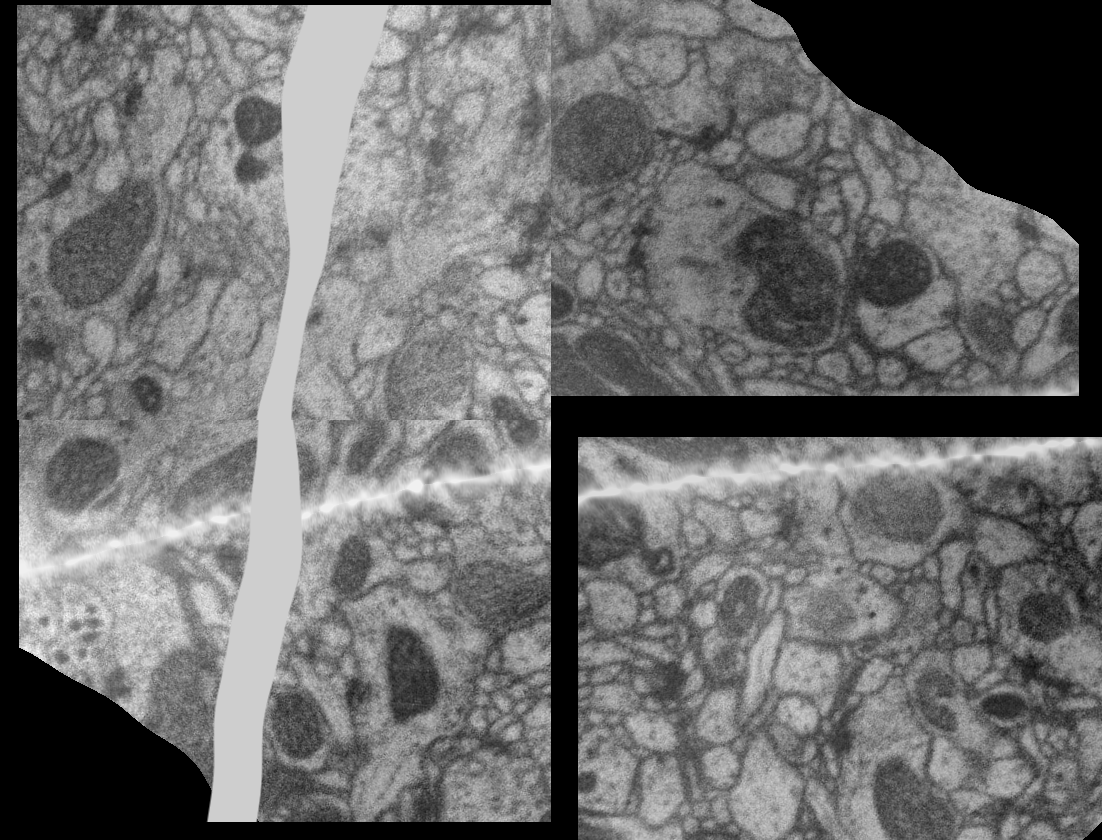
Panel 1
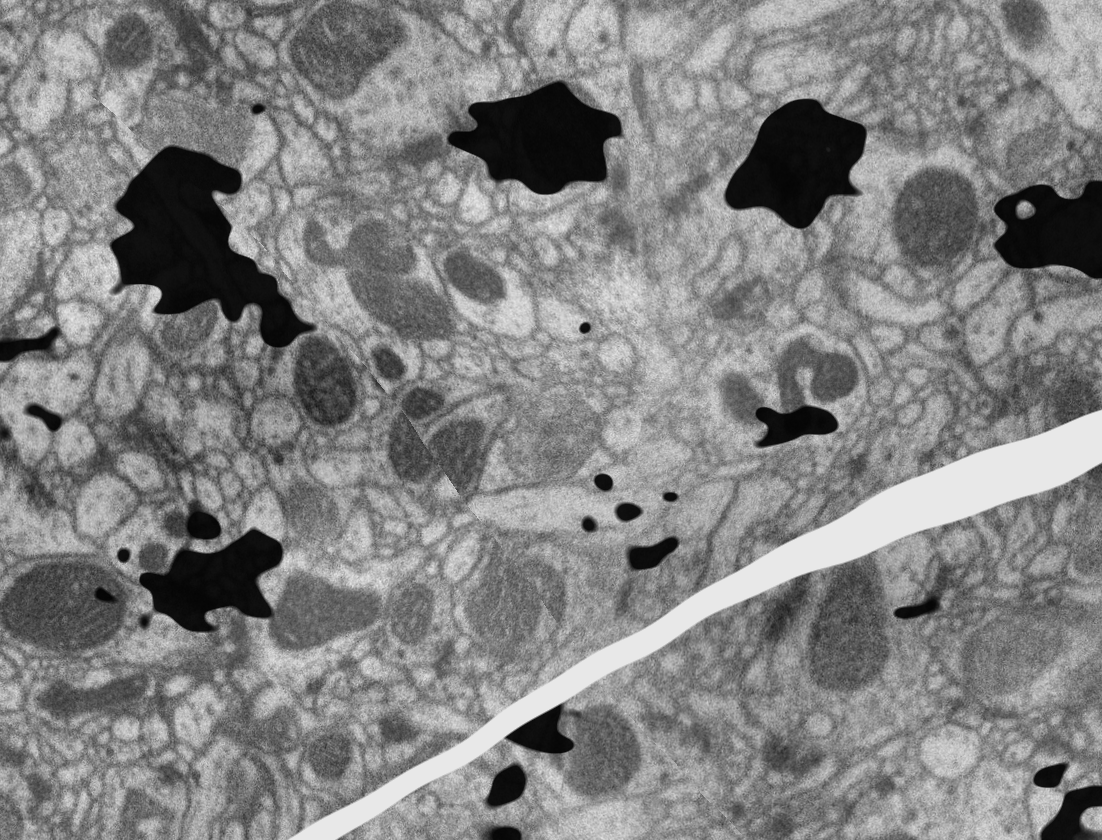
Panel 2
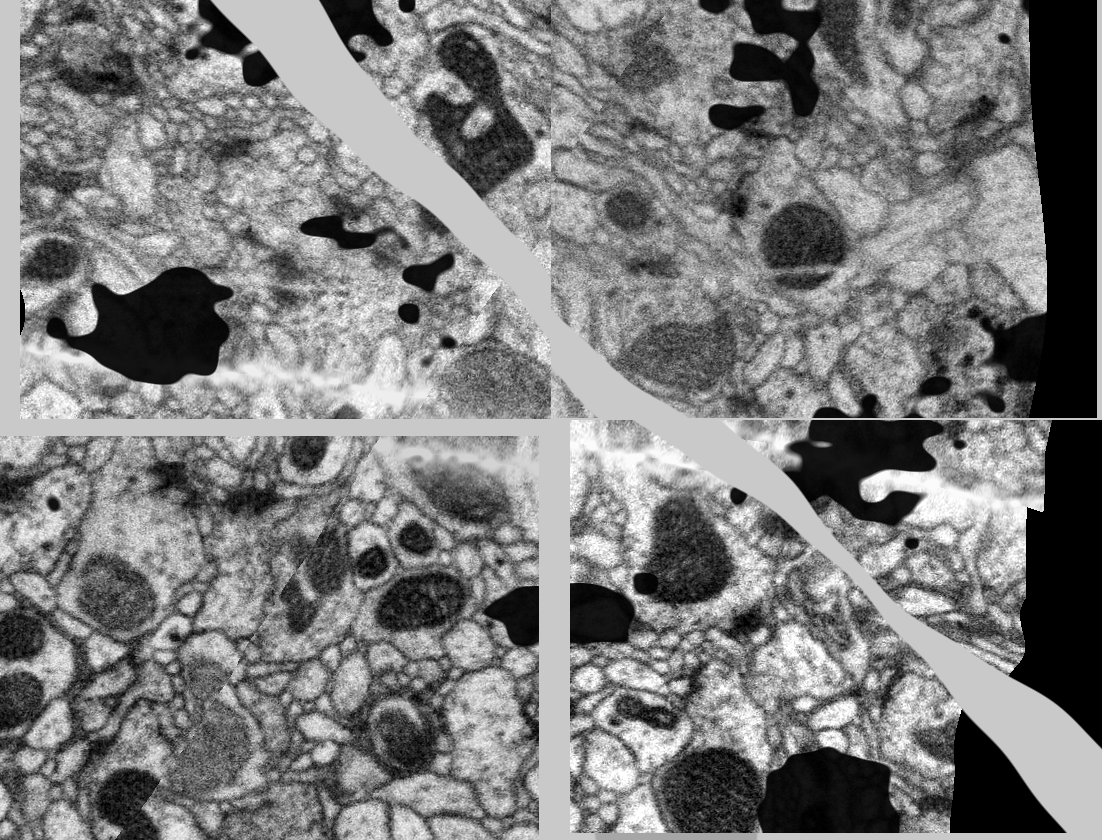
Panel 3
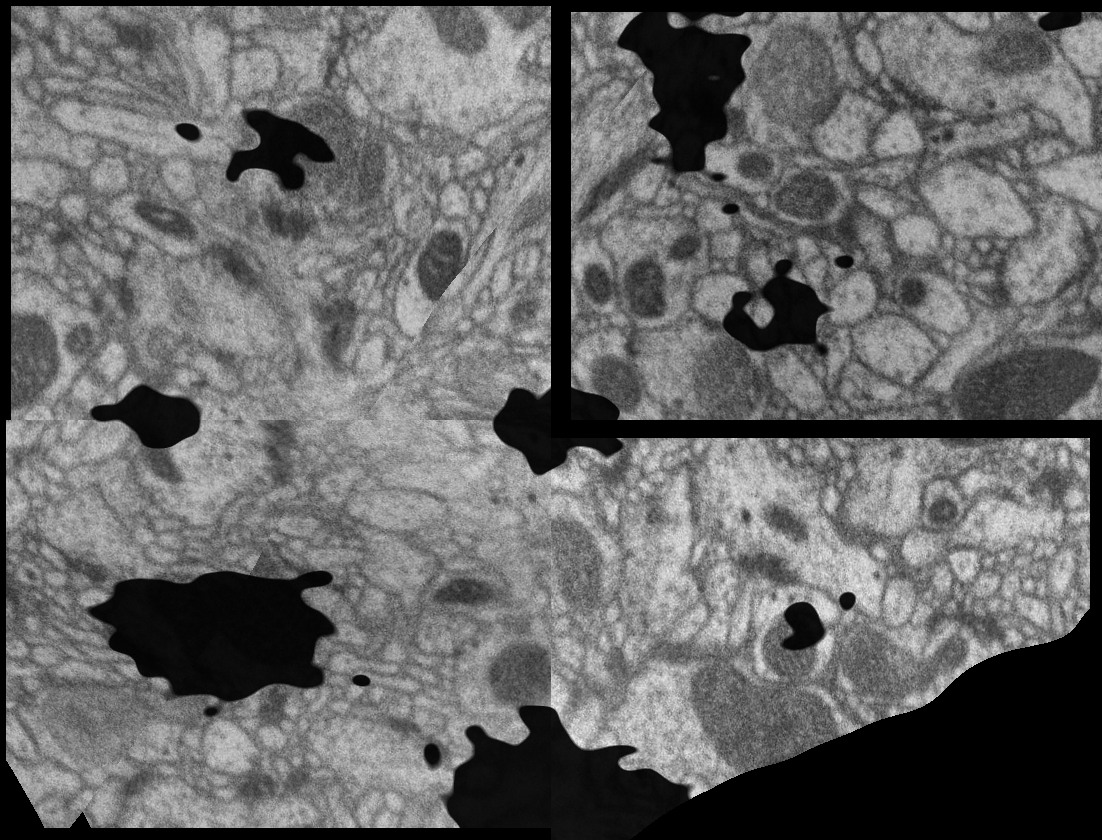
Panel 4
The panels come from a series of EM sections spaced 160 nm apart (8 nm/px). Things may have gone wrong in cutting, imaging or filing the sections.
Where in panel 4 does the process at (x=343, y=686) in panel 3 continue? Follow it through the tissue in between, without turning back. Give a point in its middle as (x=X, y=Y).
(x=645, y=184)

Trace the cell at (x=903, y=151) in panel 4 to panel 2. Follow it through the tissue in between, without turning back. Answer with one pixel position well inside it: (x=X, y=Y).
(x=76, y=323)

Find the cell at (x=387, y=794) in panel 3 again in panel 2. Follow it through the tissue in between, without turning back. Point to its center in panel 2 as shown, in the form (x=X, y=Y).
(x=122, y=374)

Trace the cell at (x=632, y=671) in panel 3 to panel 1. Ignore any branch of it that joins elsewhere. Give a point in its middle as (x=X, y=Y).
(x=542, y=723)

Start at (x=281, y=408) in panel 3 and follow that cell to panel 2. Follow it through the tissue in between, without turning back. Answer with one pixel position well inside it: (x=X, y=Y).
(x=473, y=206)

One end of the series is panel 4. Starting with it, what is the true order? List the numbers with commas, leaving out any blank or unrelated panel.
4, 1, 2, 3

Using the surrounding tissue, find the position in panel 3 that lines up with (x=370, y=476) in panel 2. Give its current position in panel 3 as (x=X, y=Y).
(x=511, y=555)

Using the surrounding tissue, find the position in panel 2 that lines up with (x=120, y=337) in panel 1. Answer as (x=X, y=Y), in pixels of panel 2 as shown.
(x=760, y=658)

